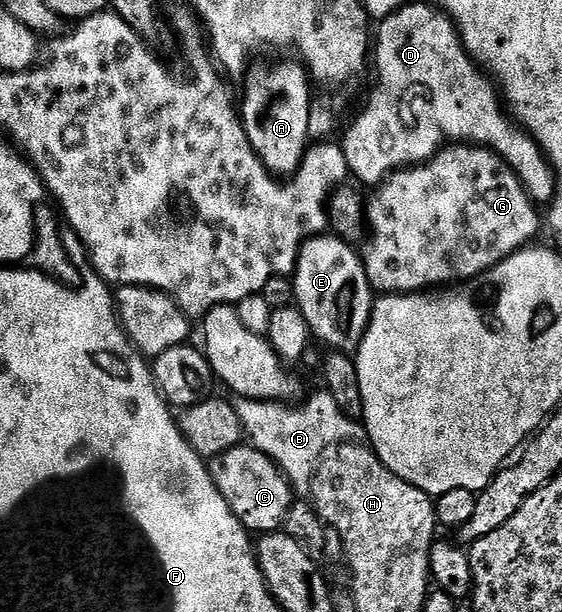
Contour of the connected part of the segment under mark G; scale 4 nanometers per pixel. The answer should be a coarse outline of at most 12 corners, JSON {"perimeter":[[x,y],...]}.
{"perimeter":[[451,143],[368,196],[378,294],[473,280],[538,236],[490,148]]}

